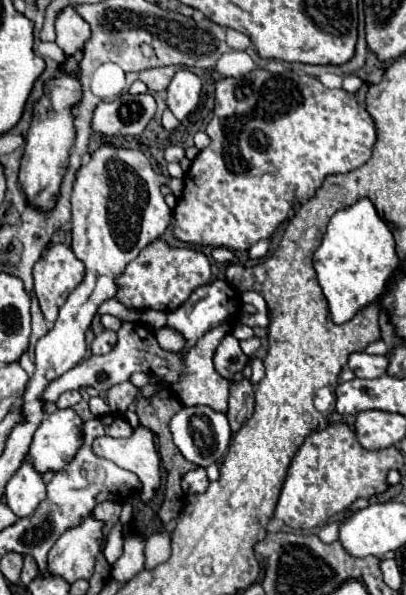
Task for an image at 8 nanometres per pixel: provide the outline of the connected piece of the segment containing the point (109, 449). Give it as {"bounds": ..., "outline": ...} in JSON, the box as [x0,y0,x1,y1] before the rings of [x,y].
{"bounds":[93,426,161,502],"outline":[[[139,426],[129,438],[101,436],[93,442],[93,452],[115,462],[119,468],[137,474],[143,484],[141,500],[149,502],[153,498],[155,490],[161,484],[161,458],[155,448],[151,430]]]}

